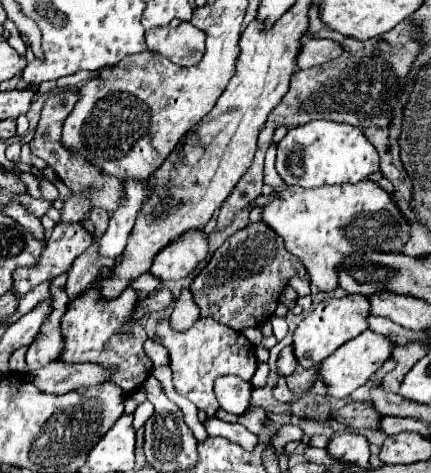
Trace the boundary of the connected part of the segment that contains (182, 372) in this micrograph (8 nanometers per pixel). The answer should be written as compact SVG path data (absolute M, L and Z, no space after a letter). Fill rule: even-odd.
M168 317L158 319L156 335L170 353L170 369L174 375L174 387L180 395L190 399L208 417L214 417L218 403L214 397L214 379L220 375L236 375L250 381L258 363L254 355L254 345L238 331L228 325L220 325L214 319L198 319L190 329L176 331L170 327Z

